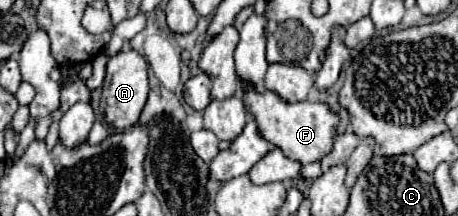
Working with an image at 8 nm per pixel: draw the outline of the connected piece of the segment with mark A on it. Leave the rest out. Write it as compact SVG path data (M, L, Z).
M134 50L118 52L116 56L112 56L108 60L100 108L104 110L104 118L112 128L126 130L138 122L138 116L140 116L140 112L146 104L146 96L148 96L148 72L146 70L148 70L146 60Z

